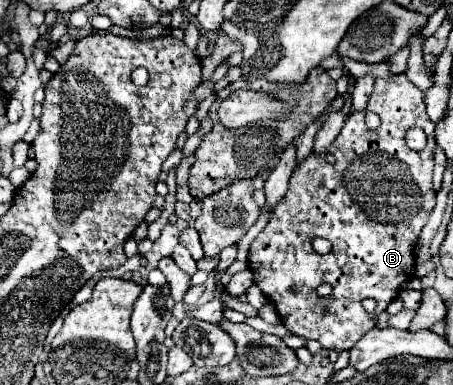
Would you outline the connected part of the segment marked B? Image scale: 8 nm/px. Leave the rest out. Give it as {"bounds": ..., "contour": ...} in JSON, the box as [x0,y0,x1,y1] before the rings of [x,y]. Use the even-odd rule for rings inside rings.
{"bounds":[249,74,437,352],"contour":[[[405,74],[377,78],[367,110],[381,118],[381,126],[377,130],[367,130],[365,112],[353,110],[325,156],[311,152],[301,164],[297,164],[289,180],[287,194],[275,206],[267,228],[249,246],[249,268],[255,276],[255,284],[275,306],[285,328],[307,340],[317,340],[323,348],[337,352],[351,350],[359,338],[375,328],[373,322],[377,322],[377,316],[399,294],[401,286],[413,278],[413,246],[435,208],[431,178],[433,150],[437,144],[433,138],[433,122],[425,112],[423,92],[411,84]],[[413,126],[419,126],[427,134],[427,146],[423,152],[413,152],[405,144],[405,132]],[[313,238],[329,240],[333,250],[327,256],[319,256],[311,246]],[[321,284],[333,286],[331,296],[321,298],[317,294]],[[365,298],[373,298],[377,302],[373,314],[367,314],[361,306]]]}

